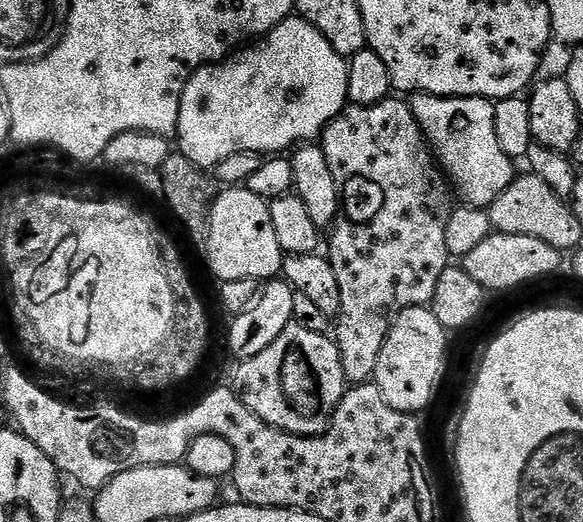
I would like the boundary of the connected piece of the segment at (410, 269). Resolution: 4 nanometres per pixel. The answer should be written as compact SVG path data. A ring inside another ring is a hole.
M395 97L384 98L373 106L345 105L343 112L325 128L322 135L324 155L330 164L330 172L334 172L334 180L340 186L340 211L336 221L330 227L332 239L329 242L327 239L326 242L326 256L334 268L334 276L338 276L338 293L342 296L340 310L334 319L334 341L342 360L344 377L352 384L368 384L375 379L378 356L382 356L382 344L390 332L392 321L406 308L428 306L434 296L434 288L438 288L438 280L442 277L442 272L446 272L446 268L450 264L450 255L446 248L446 220L450 220L454 209L453 195L450 193L449 183L428 145L428 139L420 131L420 125L414 116L411 105L407 101L399 102Z

